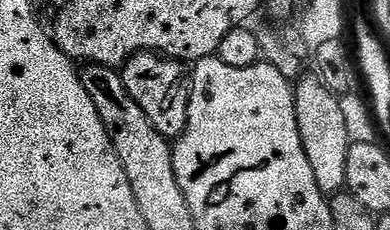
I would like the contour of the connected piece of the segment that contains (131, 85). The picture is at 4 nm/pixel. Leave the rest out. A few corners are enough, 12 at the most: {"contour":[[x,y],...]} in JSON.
{"contour":[[157,54],[121,68],[128,95],[161,137],[182,136],[188,73]]}

